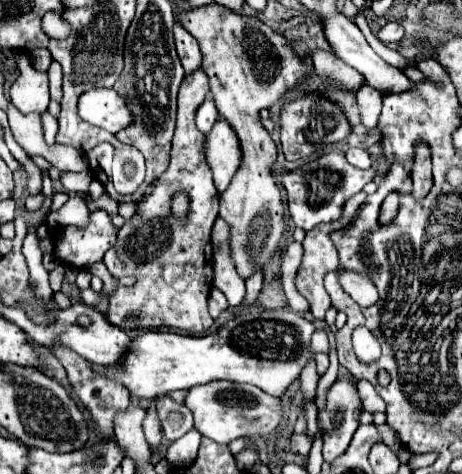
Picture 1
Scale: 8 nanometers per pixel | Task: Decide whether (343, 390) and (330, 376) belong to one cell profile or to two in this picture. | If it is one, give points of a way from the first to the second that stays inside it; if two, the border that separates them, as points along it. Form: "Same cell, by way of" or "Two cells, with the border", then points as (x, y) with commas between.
Two cells, with the border (318, 414), (320, 414), (322, 411), (326, 409), (327, 391), (332, 387), (333, 383), (335, 383), (335, 381), (337, 381), (340, 377)

